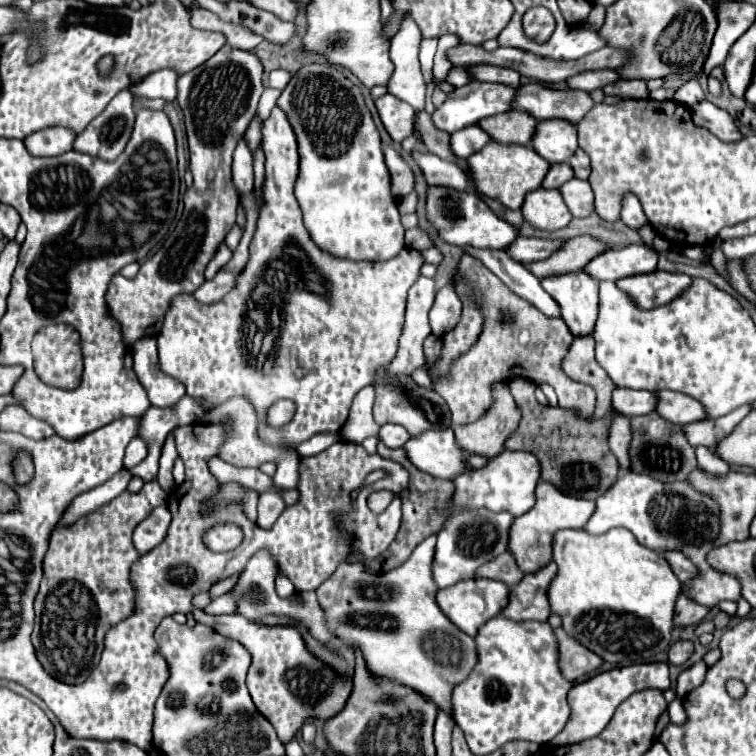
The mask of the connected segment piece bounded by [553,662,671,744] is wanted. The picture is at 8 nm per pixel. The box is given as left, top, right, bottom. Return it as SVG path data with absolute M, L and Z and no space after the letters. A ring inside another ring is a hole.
M666 662L631 664L623 666L623 668L613 668L613 670L601 672L585 682L579 682L569 690L569 696L567 696L569 706L571 706L571 716L569 716L563 732L557 734L553 742L555 744L577 744L581 740L593 738L607 726L607 722L611 720L619 702L629 698L633 692L643 690L643 688L665 691L670 688L670 684L670 668L669 663Z

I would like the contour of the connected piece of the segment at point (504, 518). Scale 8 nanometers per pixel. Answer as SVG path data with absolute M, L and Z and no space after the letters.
M457 510L453 514L453 518L449 518L443 526L443 530L439 532L439 538L437 538L437 546L435 546L435 560L433 560L433 578L435 578L435 584L439 588L445 588L445 586L453 586L457 584L459 580L465 580L465 578L473 578L475 576L475 570L483 564L483 562L489 562L491 558L503 554L507 550L507 532L509 532L509 526L513 522L513 516L507 514L507 512L491 512L491 510Z

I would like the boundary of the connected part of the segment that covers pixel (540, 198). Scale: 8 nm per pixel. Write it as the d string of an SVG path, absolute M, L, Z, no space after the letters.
M537 188L525 196L525 202L521 206L523 218L537 230L555 232L569 224L573 218L567 210L559 190L545 190Z

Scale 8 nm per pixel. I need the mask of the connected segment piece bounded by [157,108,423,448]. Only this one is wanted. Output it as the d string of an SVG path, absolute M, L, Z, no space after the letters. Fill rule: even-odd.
M273 108L269 118L261 122L261 148L267 158L265 186L263 186L265 204L261 208L257 230L249 246L249 262L243 268L243 272L237 276L235 290L231 290L221 302L215 302L215 304L201 304L193 300L191 294L183 294L175 298L173 306L165 314L165 324L157 336L157 346L159 346L161 370L181 381L185 385L186 394L195 398L203 408L217 408L219 404L227 402L233 396L243 396L253 404L257 412L257 436L265 444L275 448L297 448L301 442L305 442L305 438L311 438L317 432L337 432L347 420L349 406L357 392L369 386L377 370L387 366L393 360L397 352L401 326L403 326L407 290L419 278L419 268L423 264L423 258L413 248L403 248L395 258L385 262L347 262L347 260L331 258L329 254L321 252L311 242L307 228L303 226L299 204L295 202L295 196L293 196L293 184L299 172L299 154L295 146L295 134L283 110ZM271 264L277 264L275 270L281 276L287 276L291 278L291 282L297 282L297 290L283 292L285 304L281 308L283 308L285 322L281 326L281 336L277 340L275 366L271 368L269 374L263 372L261 376L261 372L253 368L247 356L243 354L241 326L243 326L243 314L247 312L247 302L251 300L257 280ZM187 314L199 328L185 330ZM177 324L183 326L183 332L177 330ZM277 400L293 400L295 414L289 420L289 424L269 426L267 412Z

